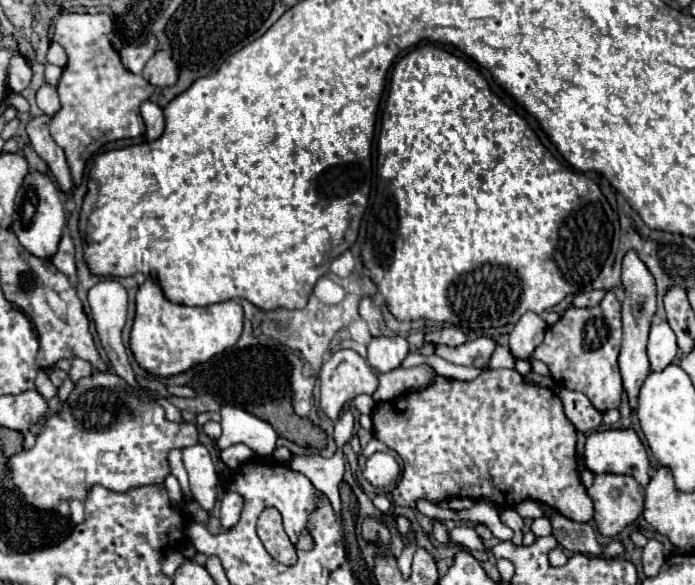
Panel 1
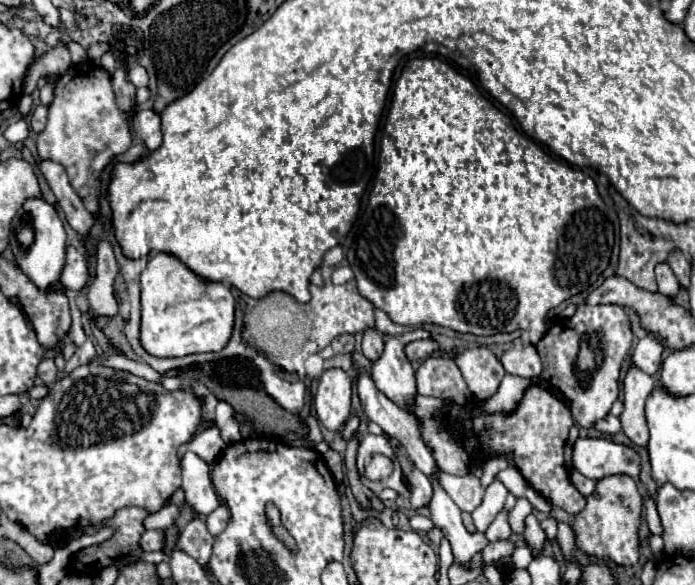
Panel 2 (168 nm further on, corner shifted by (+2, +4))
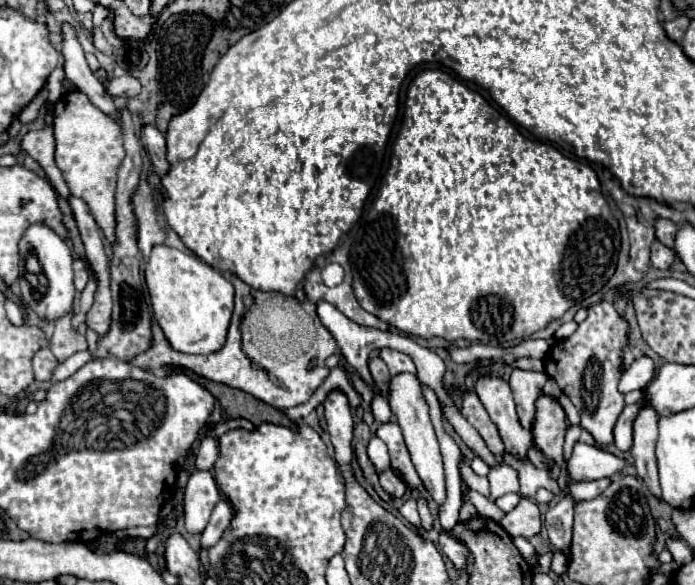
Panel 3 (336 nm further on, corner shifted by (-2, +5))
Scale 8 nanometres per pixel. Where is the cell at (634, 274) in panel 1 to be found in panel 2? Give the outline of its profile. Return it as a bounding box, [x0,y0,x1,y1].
[621,364,657,448]

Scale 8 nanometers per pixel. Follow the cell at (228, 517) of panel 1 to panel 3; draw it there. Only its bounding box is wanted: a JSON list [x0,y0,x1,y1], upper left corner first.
[201,501,233,547]

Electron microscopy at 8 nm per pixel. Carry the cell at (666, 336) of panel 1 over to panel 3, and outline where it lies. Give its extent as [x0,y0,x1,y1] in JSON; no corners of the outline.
[619,355,655,393]

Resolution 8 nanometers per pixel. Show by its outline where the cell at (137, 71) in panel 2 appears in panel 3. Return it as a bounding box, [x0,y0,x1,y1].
[109,75,141,97]

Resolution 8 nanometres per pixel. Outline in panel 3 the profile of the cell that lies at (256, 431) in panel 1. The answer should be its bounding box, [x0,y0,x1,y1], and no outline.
[195,437,219,471]

